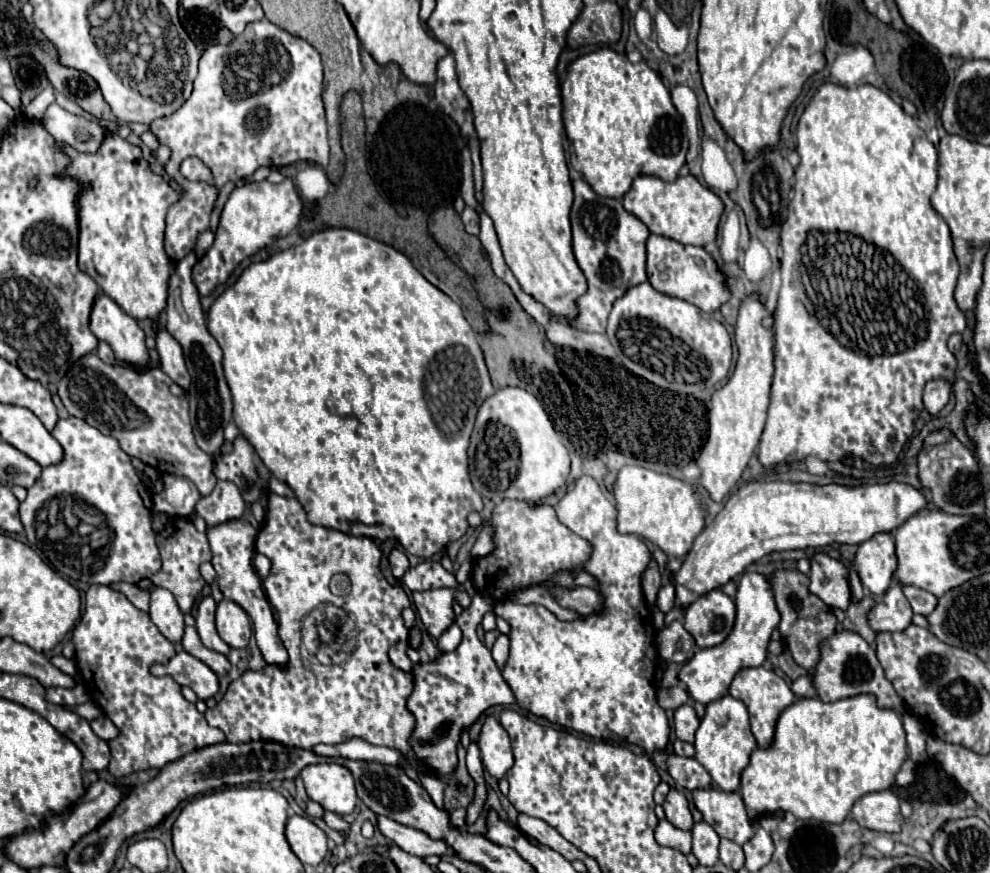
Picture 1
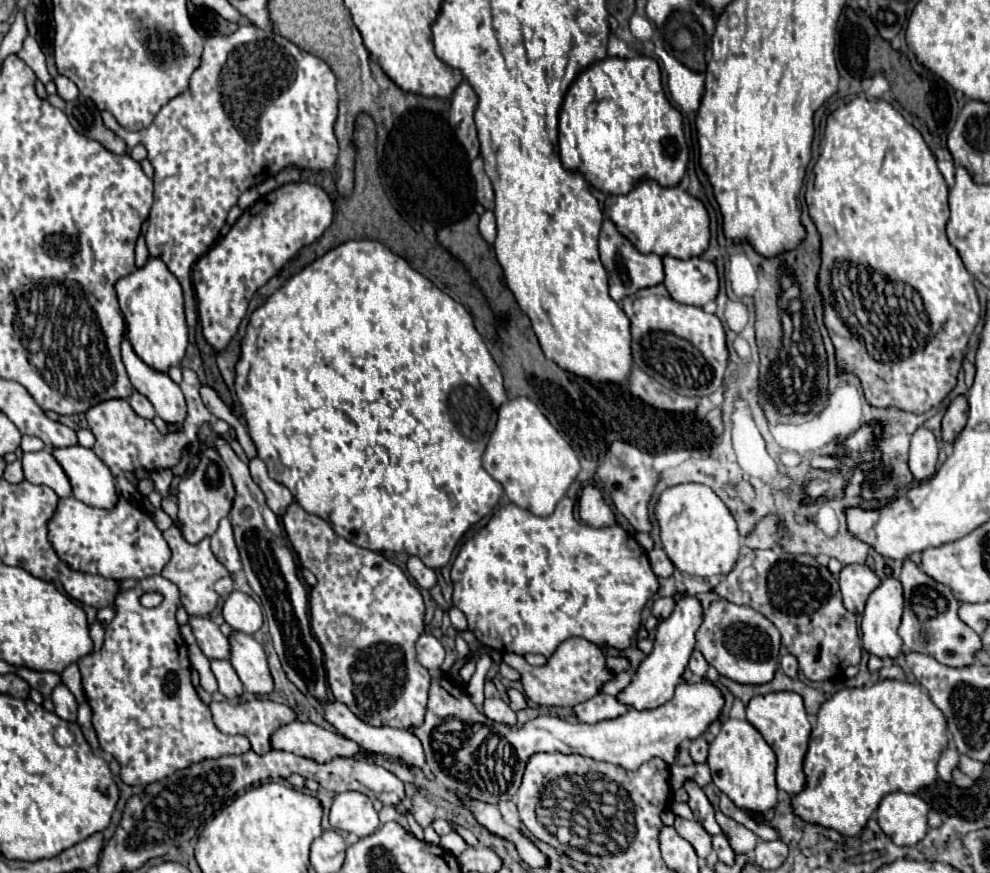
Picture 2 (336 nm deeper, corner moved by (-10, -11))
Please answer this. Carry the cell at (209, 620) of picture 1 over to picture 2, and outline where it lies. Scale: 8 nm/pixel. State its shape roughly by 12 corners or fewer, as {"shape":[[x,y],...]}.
{"shape":[[246,633],[230,637],[230,663],[252,695],[274,681],[264,647]]}

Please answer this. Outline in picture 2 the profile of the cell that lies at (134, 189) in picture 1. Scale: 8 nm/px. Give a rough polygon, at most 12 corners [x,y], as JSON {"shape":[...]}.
{"shape":[[150,257],[116,293],[134,353],[160,373],[188,345],[178,279]]}

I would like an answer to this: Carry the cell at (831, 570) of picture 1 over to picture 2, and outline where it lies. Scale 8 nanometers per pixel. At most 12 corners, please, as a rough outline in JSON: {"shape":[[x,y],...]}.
{"shape":[[866,565],[840,571],[840,591],[850,613],[862,613],[880,577]]}

